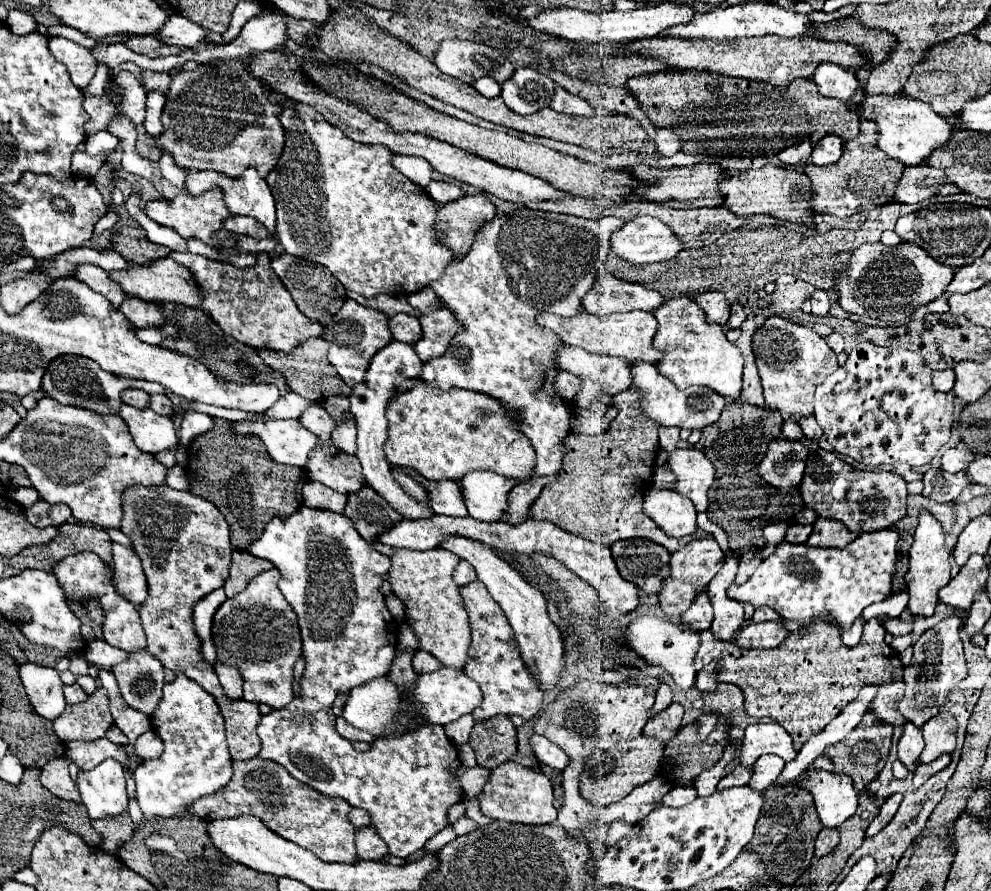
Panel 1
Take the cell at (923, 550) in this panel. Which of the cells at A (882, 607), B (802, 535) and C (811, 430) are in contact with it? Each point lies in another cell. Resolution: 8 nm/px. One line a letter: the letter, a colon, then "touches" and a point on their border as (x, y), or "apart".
A: touches (909, 597)
B: apart
C: apart

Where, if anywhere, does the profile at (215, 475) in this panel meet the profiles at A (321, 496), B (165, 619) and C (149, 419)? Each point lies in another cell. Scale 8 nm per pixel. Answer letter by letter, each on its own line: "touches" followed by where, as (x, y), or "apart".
A: touches (301, 491)
B: touches (218, 511)
C: touches (187, 457)

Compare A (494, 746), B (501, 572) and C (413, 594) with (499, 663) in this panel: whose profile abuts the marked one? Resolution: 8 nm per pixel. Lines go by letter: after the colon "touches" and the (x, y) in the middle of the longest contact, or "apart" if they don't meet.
A: touches (493, 717)
B: touches (513, 634)
C: touches (468, 617)

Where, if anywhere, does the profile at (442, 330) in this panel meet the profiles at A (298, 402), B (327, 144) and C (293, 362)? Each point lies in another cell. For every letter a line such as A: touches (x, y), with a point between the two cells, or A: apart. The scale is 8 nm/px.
A: apart
B: touches (416, 291)
C: apart

